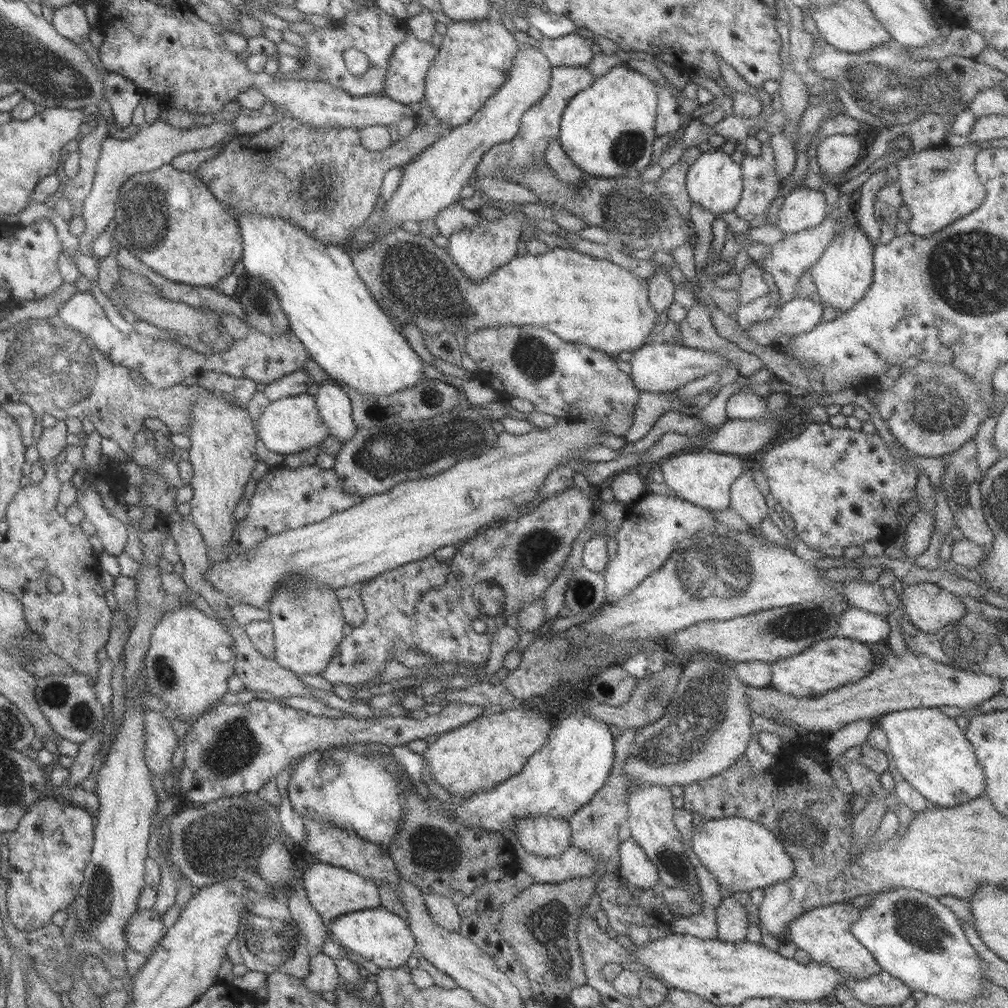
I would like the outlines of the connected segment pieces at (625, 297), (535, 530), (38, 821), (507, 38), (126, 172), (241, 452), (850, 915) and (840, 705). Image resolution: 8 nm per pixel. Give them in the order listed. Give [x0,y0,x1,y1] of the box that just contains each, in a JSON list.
[[351,228,658,357],[415,487,599,668],[6,795,96,931],[425,14,520,129],[77,120,240,255],[189,390,260,564],[788,902,882,981],[749,648,1001,735]]

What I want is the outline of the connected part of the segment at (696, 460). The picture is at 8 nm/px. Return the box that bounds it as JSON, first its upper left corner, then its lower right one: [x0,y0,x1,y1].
[660,449,746,511]

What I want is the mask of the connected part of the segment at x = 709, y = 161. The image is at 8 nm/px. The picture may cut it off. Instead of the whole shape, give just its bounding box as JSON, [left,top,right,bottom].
[686,148,743,217]

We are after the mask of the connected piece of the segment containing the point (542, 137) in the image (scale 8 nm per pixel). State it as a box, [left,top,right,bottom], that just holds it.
[470,66,596,184]

